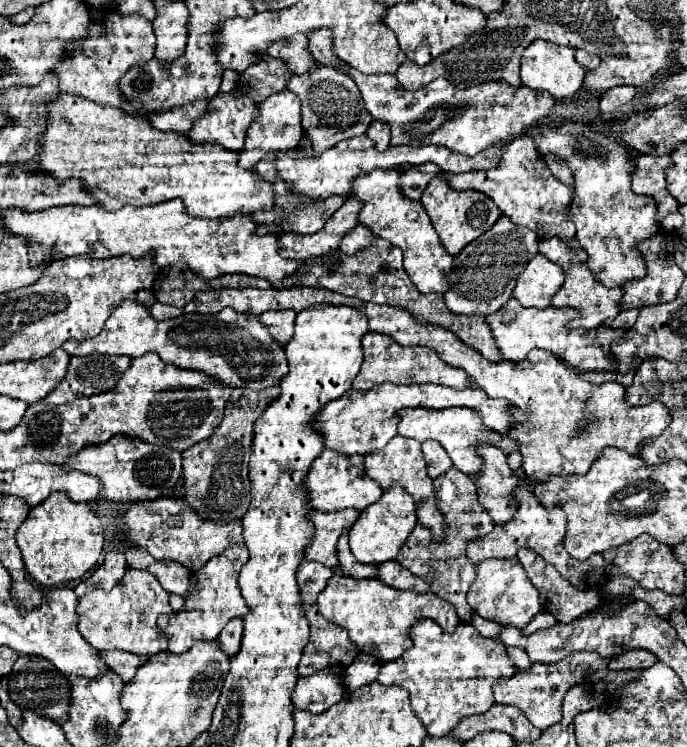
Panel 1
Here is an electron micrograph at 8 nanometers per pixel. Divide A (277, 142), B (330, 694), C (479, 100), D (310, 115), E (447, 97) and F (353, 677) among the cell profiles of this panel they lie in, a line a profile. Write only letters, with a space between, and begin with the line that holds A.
A
B
C E
D
F

